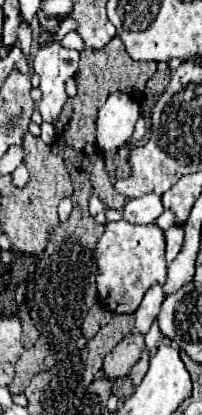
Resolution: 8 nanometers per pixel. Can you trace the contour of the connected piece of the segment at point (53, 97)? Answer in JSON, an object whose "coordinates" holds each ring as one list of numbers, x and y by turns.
{"coordinates":[[45,31,39,37,39,47,33,59,33,71,41,75,41,93,43,97,37,101,37,111,41,113,43,121,55,125,59,113,67,101,65,81,75,75,79,65,79,51,69,51,59,47,57,41,51,43,51,33]]}

